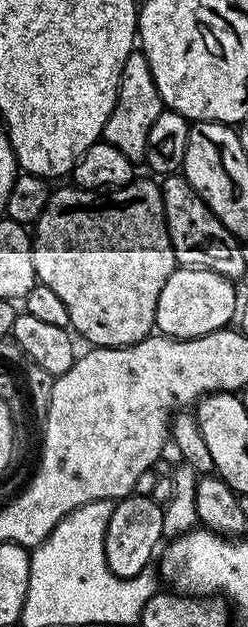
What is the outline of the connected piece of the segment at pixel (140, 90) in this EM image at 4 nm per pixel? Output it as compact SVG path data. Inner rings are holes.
M133 51L126 59L126 63L122 63L120 86L116 92L116 102L110 111L110 119L106 119L103 140L108 141L110 147L118 147L118 151L122 151L122 155L126 155L126 159L130 159L133 163L143 162L150 127L164 108L166 106L158 95L154 75L150 75L150 63L146 63L146 55Z

